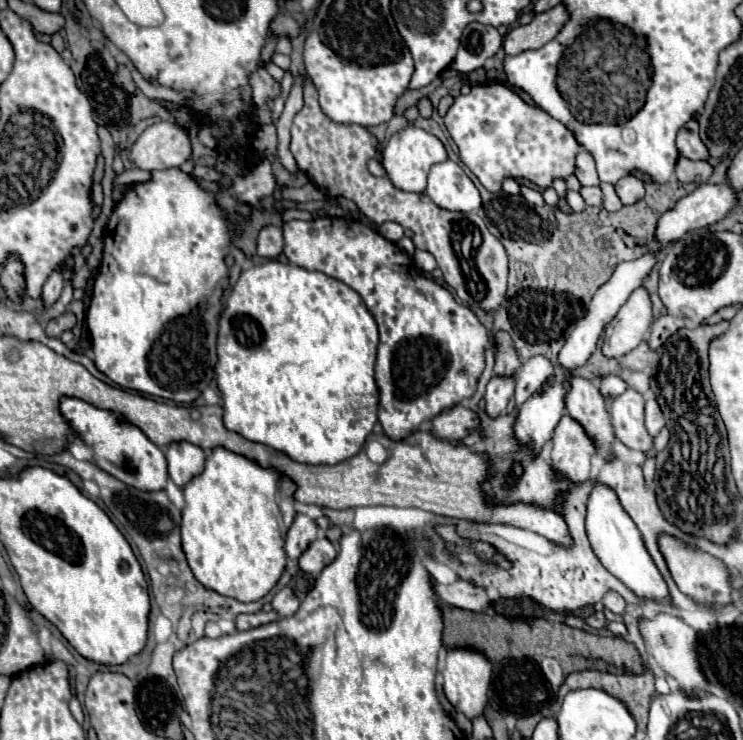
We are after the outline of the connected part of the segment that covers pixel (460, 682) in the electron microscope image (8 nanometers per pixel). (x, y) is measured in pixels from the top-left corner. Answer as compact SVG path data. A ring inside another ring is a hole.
M450 648L446 656L446 668L442 672L444 676L444 692L452 706L466 714L468 718L476 718L482 714L486 702L488 702L488 686L492 678L492 662L474 648Z

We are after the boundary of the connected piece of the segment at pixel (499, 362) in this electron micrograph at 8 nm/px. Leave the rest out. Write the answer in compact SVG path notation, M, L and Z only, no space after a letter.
M498 330L494 334L494 344L496 344L496 366L494 372L496 374L516 374L520 360L518 360L518 352L514 348L512 338L508 338L508 334L504 334L504 330Z

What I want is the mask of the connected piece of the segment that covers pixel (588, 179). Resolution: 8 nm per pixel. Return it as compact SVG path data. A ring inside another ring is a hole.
M580 150L576 156L576 178L580 180L582 186L598 186L598 174L594 168L594 158L586 152Z

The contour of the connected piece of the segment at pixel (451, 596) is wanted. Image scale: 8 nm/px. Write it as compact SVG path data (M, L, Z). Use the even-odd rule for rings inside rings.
M456 580L448 586L436 584L434 590L440 600L444 600L446 604L452 604L456 608L462 608L462 610L480 612L492 604L486 596L486 590L480 590L480 586L472 586L472 582L468 582L468 580Z

